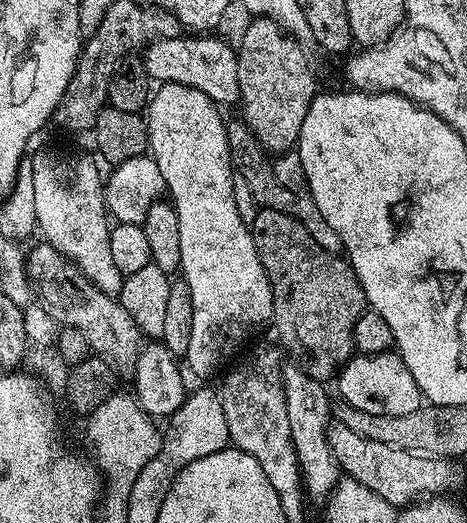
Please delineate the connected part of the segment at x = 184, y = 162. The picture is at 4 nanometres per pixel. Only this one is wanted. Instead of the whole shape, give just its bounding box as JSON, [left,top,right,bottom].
[146,84,272,376]

